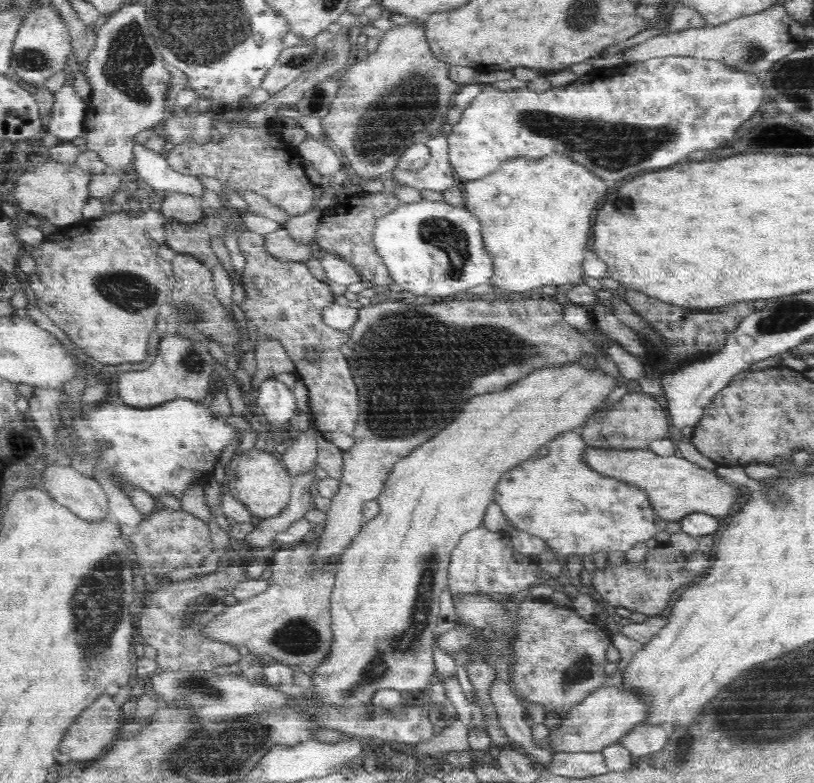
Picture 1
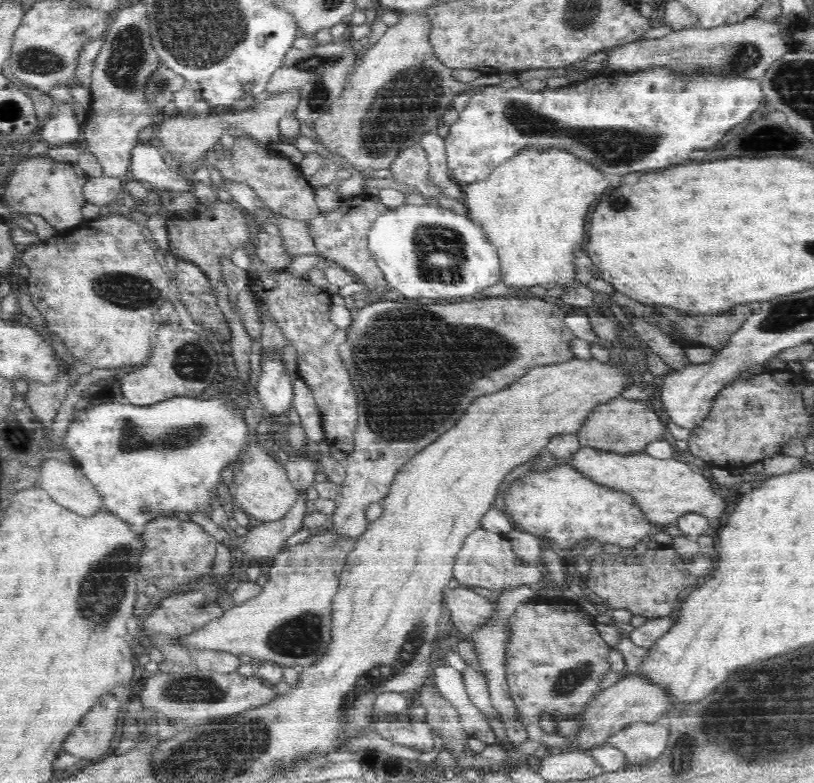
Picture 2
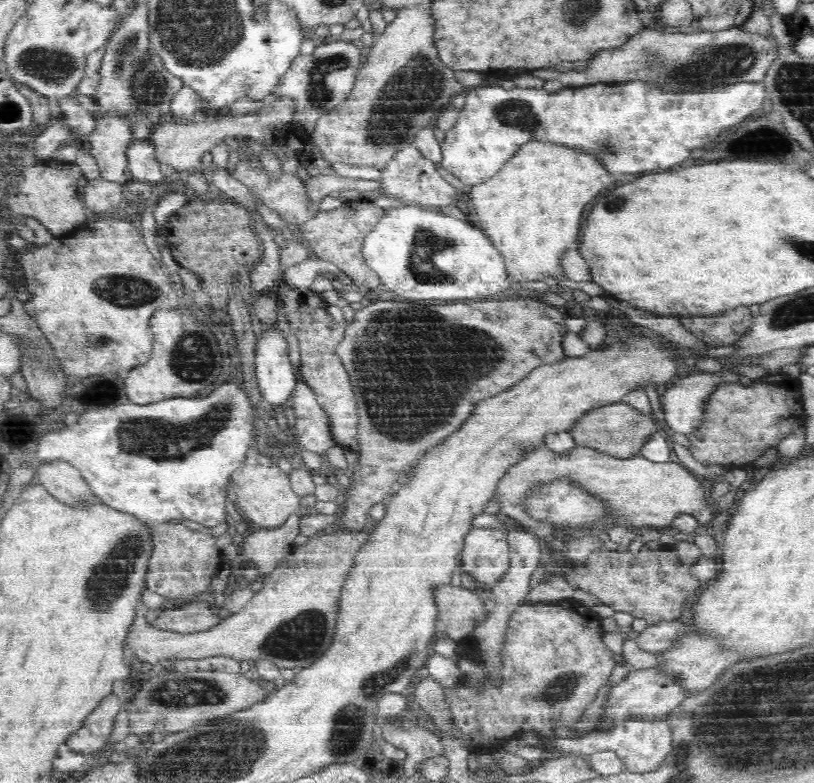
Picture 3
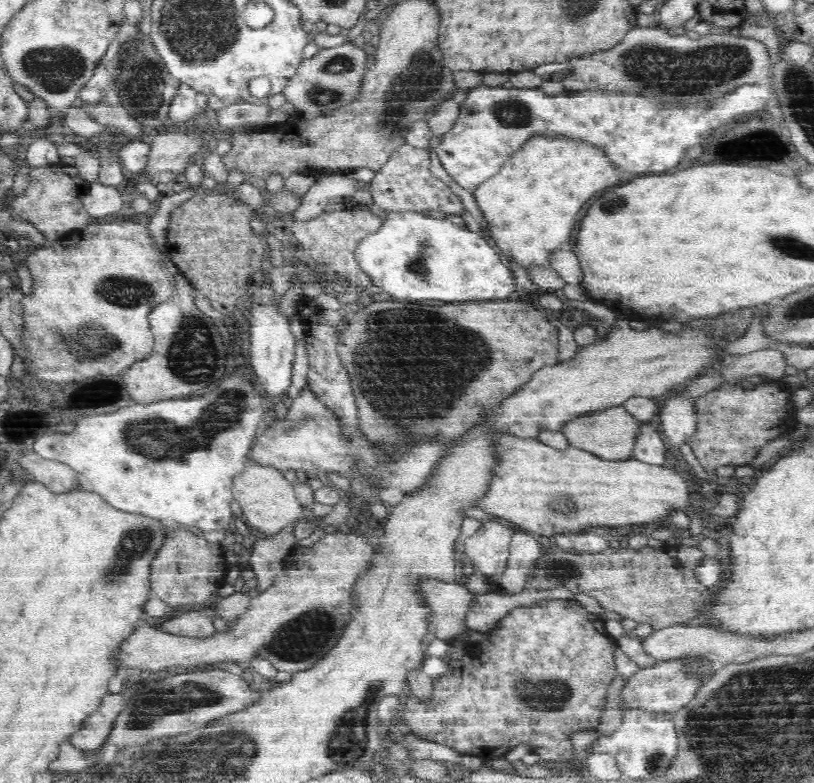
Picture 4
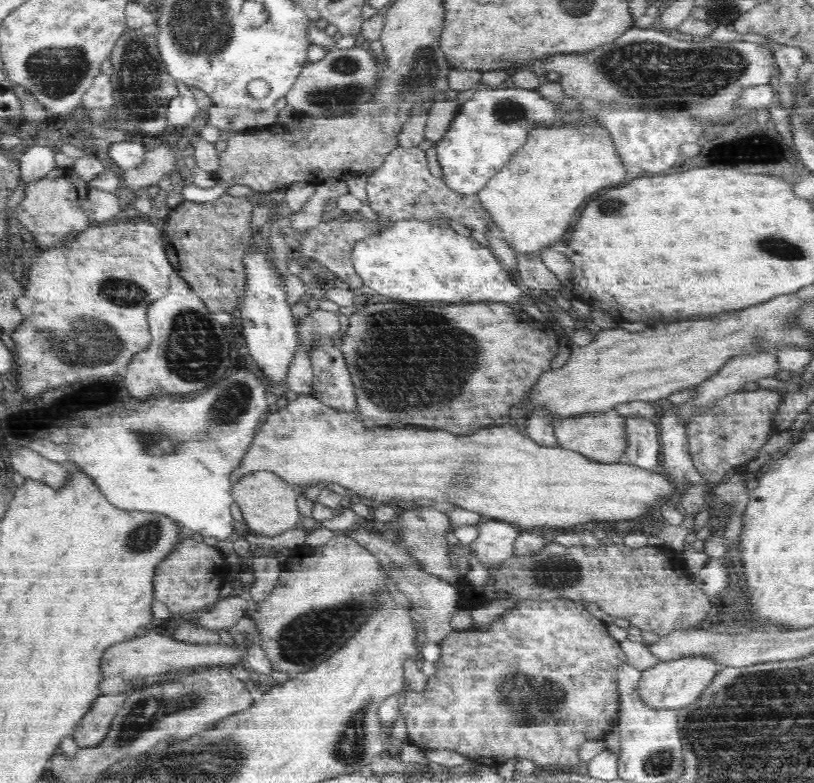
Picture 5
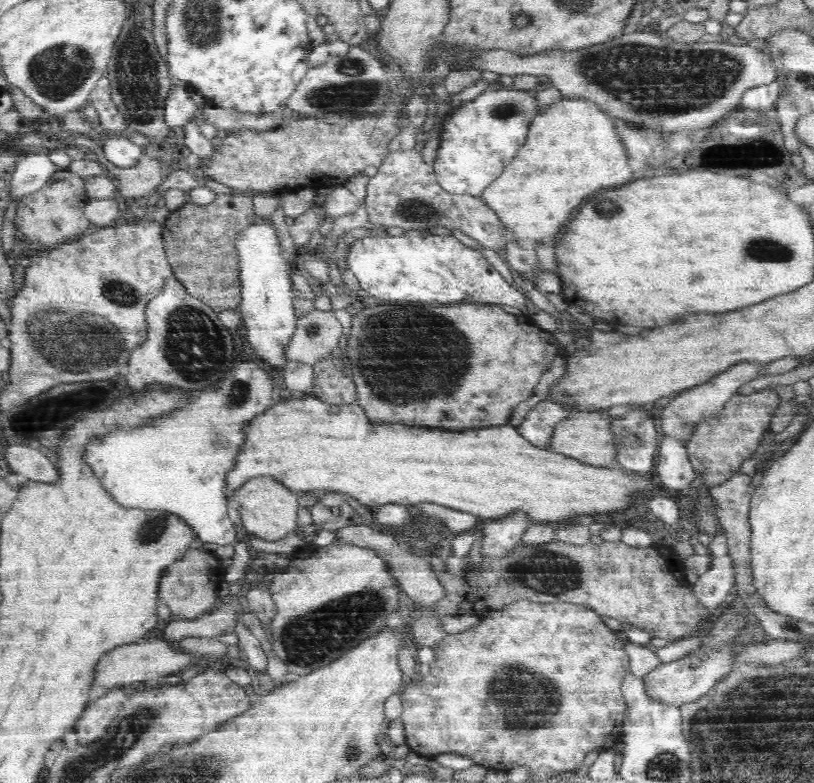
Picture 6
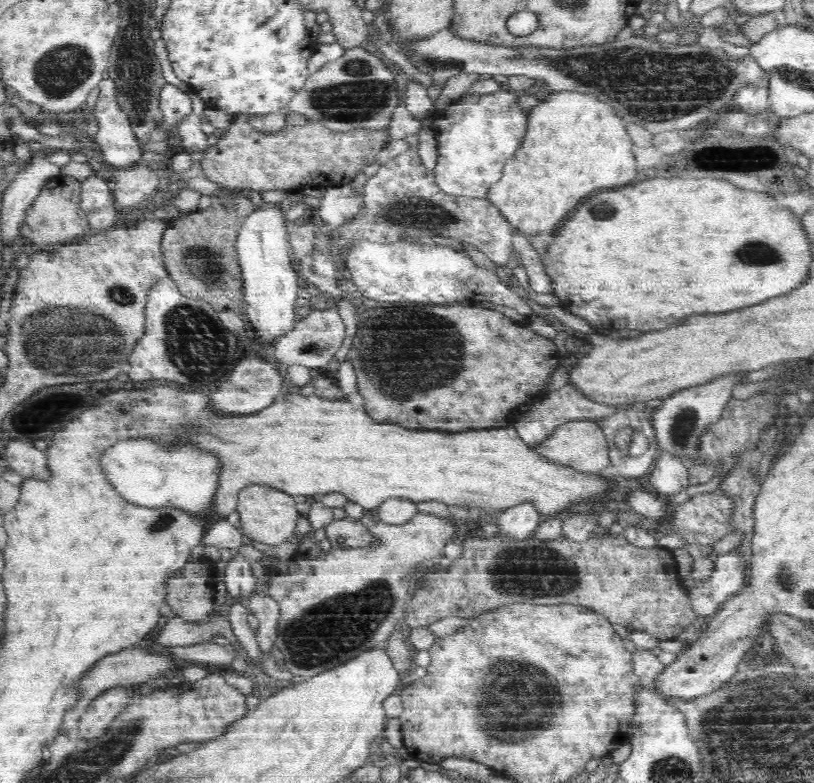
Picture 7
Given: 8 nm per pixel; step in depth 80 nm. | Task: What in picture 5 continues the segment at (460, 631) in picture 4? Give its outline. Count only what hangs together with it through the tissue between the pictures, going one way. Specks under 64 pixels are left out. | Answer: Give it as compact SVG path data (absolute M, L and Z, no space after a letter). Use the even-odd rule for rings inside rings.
M371 524L361 525L344 533L351 535L360 545L367 548L379 560L384 568L385 575L389 572L389 576L393 580L392 583L407 596L413 606L413 610L419 614L421 630L424 633L423 642L441 642L450 634L458 632L452 626L452 616L467 609L465 600L463 600L461 584L449 583L441 578L430 575L430 573L420 571L414 565L410 565L410 561L406 559L406 553L402 549L398 549L390 538L386 539L382 536L376 530L376 527Z

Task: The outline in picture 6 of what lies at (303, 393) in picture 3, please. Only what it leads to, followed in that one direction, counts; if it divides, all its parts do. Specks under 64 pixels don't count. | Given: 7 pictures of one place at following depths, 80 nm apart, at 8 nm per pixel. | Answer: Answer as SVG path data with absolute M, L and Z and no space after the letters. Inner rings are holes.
M306 395L302 398L292 397L290 400L275 404L269 410L266 410L262 416L258 416L245 433L247 443L243 446L241 454L238 455L237 466L226 474L228 480L228 490L226 492L232 501L232 494L246 480L249 480L250 477L269 474L294 492L303 491L308 493L319 489L325 492L339 492L357 499L362 505L372 507L373 510L376 506L383 504L415 505L422 502L434 502L434 504L440 504L440 506L447 506L448 508L454 508L454 510L461 510L462 512L469 512L481 518L501 519L510 518L514 515L522 515L522 518L526 519L526 523L558 527L558 522L570 522L570 520L582 518L582 516L610 516L610 514L618 514L618 512L628 512L628 510L632 510L638 504L640 498L650 500L658 494L666 494L662 486L662 481L653 472L638 472L637 470L622 467L588 464L576 456L568 456L564 452L556 452L551 447L540 448L532 444L525 436L521 435L518 428L511 425L485 427L477 431L464 432L443 431L440 429L405 425L373 426L368 423L363 409L358 404L349 407L329 406L313 395Z

